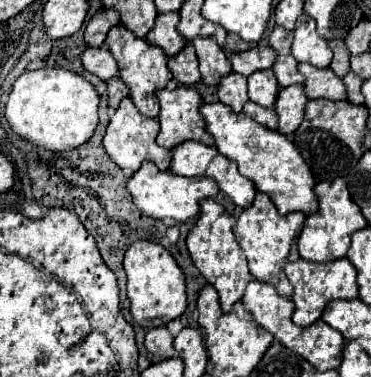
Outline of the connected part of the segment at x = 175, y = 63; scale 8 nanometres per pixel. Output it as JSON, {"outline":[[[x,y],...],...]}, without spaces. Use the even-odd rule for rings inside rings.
{"outline":[[[187,43],[183,47],[181,53],[177,53],[175,57],[169,57],[167,61],[173,77],[181,83],[181,85],[195,85],[201,75],[199,75],[199,67],[197,67],[197,55],[191,43]]]}

